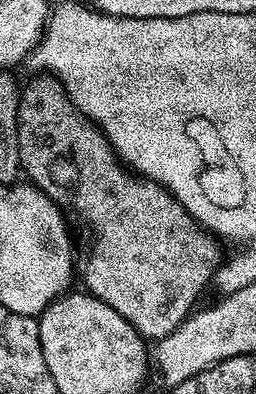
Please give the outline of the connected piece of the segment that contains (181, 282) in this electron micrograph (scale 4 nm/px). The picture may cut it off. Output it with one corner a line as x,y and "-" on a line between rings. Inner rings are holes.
34,76
34,79
27,86
23,85
21,87
16,119
16,141
18,143
18,161
21,173
23,175
27,174
30,177
27,179
37,186
43,194
47,194
63,211
75,210
78,213
79,220
90,229
90,251
86,254
86,263
83,266
81,263
80,266
80,282
82,278
83,284
86,285
83,287
90,295
93,298
98,298
104,304
108,304
108,308
120,312
120,316
124,316
124,320
132,326
134,331
142,335
143,339
157,340
167,338
179,324
185,322
190,317
195,309
194,301
201,296
202,289
206,285
208,287
211,285
215,272
224,262
222,250
220,247
214,246
214,242
216,243
215,237
203,230
191,217
190,213
161,184
151,182
150,179
137,175
123,165
118,155
115,154
114,149
110,147
110,141
103,136
101,130
90,119
77,110
73,97
69,93
66,95
65,88
58,81
59,79
54,76

